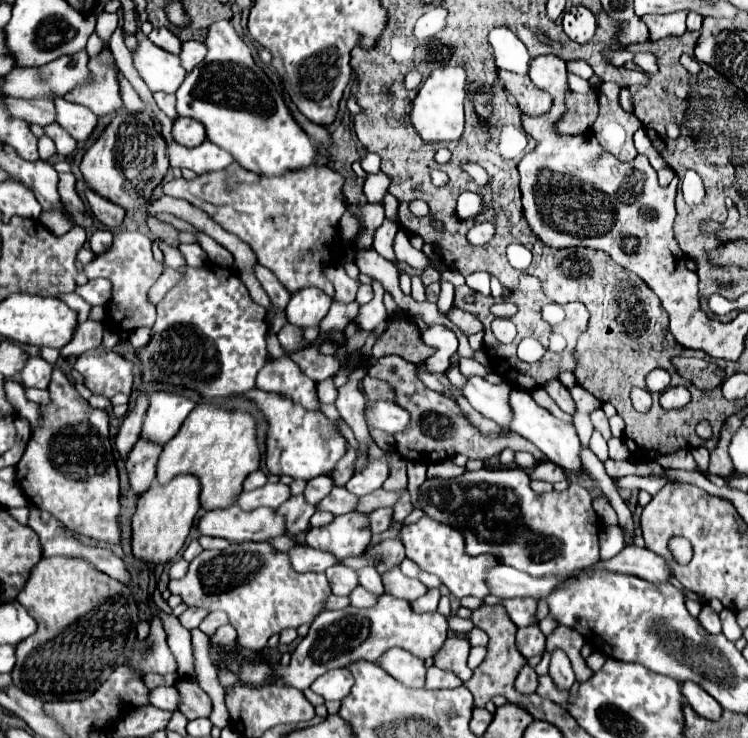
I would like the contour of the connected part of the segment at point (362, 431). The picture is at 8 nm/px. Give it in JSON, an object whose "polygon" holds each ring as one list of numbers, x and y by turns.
{"polygon":[[352,374,350,378,348,378,348,382,342,386,342,388,338,388,338,400,336,400,336,410,340,412,340,416,344,418,344,422,354,430,354,434,356,434,356,440,358,442,368,442,368,446,370,446,370,450,368,450,368,456,372,456,372,458,382,458,380,454,382,454,382,450,370,440,370,434,368,434,368,428,366,428,366,420,364,420,364,414,362,414,362,410,364,410,364,406,366,406,366,398,364,398,364,394,360,392,360,388,358,388,358,382,360,382,362,378,358,378,356,374]]}

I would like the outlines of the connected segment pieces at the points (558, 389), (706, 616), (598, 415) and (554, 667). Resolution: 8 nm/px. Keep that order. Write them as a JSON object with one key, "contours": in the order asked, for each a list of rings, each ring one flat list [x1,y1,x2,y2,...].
{"contours":[[[548,380,544,386,542,386,546,392,548,392,548,396,560,406,560,410,564,410,566,414,576,414,576,402,570,398,570,394,568,394,568,390,558,382,558,380]],[[704,606,704,608,702,608,698,620,700,620,700,624,706,628,706,632,710,632,710,634,722,632,722,630,720,630,720,618,718,618,718,614,716,614,710,606]],[[597,409,592,412,591,420,594,428,597,429,607,441,612,438,608,418,602,409]],[[556,648,552,650,552,662,550,662,550,676,560,688,570,688,574,682,574,672,570,668,570,660,564,650]]]}

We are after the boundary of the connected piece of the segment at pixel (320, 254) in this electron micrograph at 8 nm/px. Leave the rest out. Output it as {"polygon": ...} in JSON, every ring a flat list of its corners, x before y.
{"polygon":[[232,164,230,168,222,172,212,172,204,176,196,176,194,180,170,180,162,186,164,194,182,198,190,202,192,206,204,210,216,224,220,224,226,232,236,234,240,240,244,240,256,254,258,262,266,268,270,268,276,278,288,288,288,292,298,292,306,286,316,286,324,290,328,296,334,294,332,282,326,278,326,268,336,264,338,250,340,250,340,232,338,222,340,216,346,210,346,196,342,192,344,178,332,168,302,168,296,172,288,172,284,176,276,178,262,178,254,172,244,170,238,164]]}

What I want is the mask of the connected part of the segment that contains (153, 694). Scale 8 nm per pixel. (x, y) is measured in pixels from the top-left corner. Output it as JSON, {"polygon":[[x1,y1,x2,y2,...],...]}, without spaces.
{"polygon":[[154,688,154,690,150,690,148,692,148,704,152,704,152,706,156,706,156,708,162,708,162,710,170,710,170,712,174,712,176,710,176,706,178,706,178,692,176,692,176,688]]}

